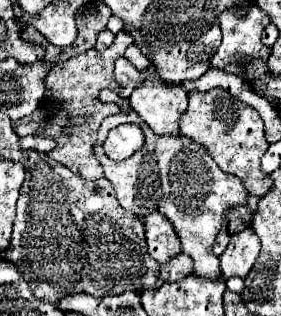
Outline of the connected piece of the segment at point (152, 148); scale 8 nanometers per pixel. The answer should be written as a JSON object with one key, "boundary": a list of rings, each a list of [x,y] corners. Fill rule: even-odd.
{"boundary":[[[133,109],[103,119],[97,137],[99,143],[95,145],[95,155],[105,169],[105,177],[115,187],[119,205],[139,217],[145,217],[147,213],[165,215],[175,227],[175,233],[181,241],[181,251],[187,253],[195,263],[193,273],[211,279],[219,277],[221,275],[219,257],[215,257],[213,253],[213,243],[223,219],[227,217],[227,211],[231,207],[247,203],[249,193],[243,187],[243,183],[233,175],[223,173],[219,165],[211,159],[211,155],[207,155],[207,149],[197,147],[195,141],[183,135],[155,135]],[[121,123],[139,125],[145,135],[145,143],[131,157],[123,161],[113,161],[105,155],[101,145],[109,129]]]}

